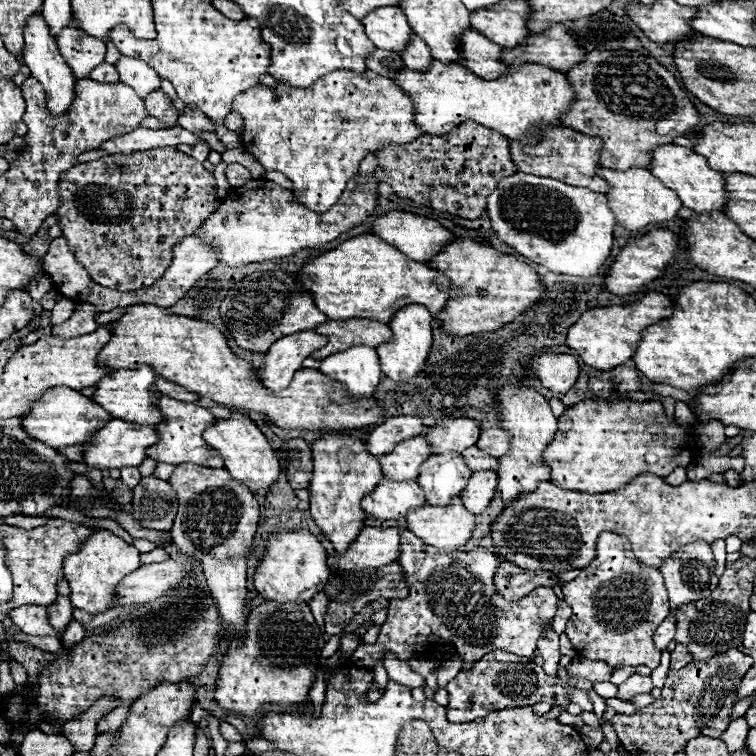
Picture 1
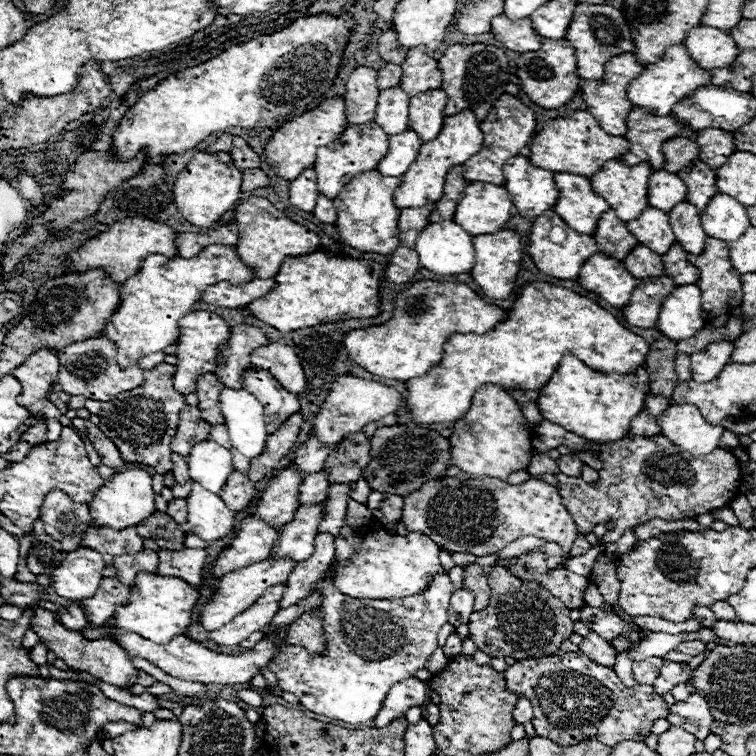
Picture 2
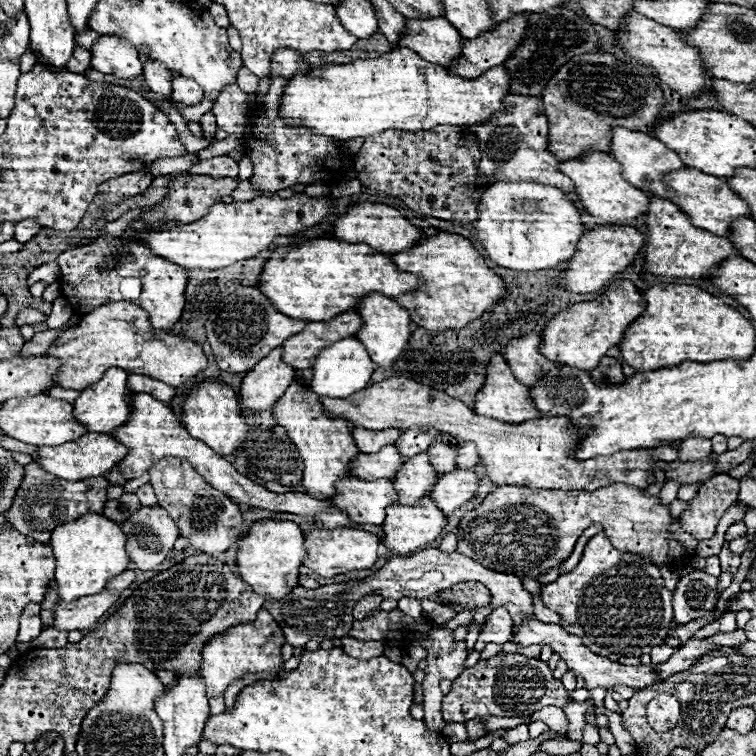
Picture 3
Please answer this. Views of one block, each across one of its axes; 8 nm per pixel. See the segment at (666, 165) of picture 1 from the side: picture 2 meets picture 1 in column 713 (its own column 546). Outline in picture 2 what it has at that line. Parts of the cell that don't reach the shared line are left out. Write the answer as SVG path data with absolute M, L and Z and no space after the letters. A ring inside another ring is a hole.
M516 156L504 166L506 190L514 200L516 212L528 220L554 208L558 200L558 188L554 182L554 172L534 166L526 156Z

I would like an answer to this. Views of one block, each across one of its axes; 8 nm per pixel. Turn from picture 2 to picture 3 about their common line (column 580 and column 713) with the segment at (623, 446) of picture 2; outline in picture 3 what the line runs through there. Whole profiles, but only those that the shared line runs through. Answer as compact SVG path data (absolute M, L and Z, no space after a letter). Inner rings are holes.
M718 474L702 484L696 492L696 502L680 514L680 528L696 536L696 540L708 540L716 532L716 524L722 514L738 502L738 480L728 474Z

